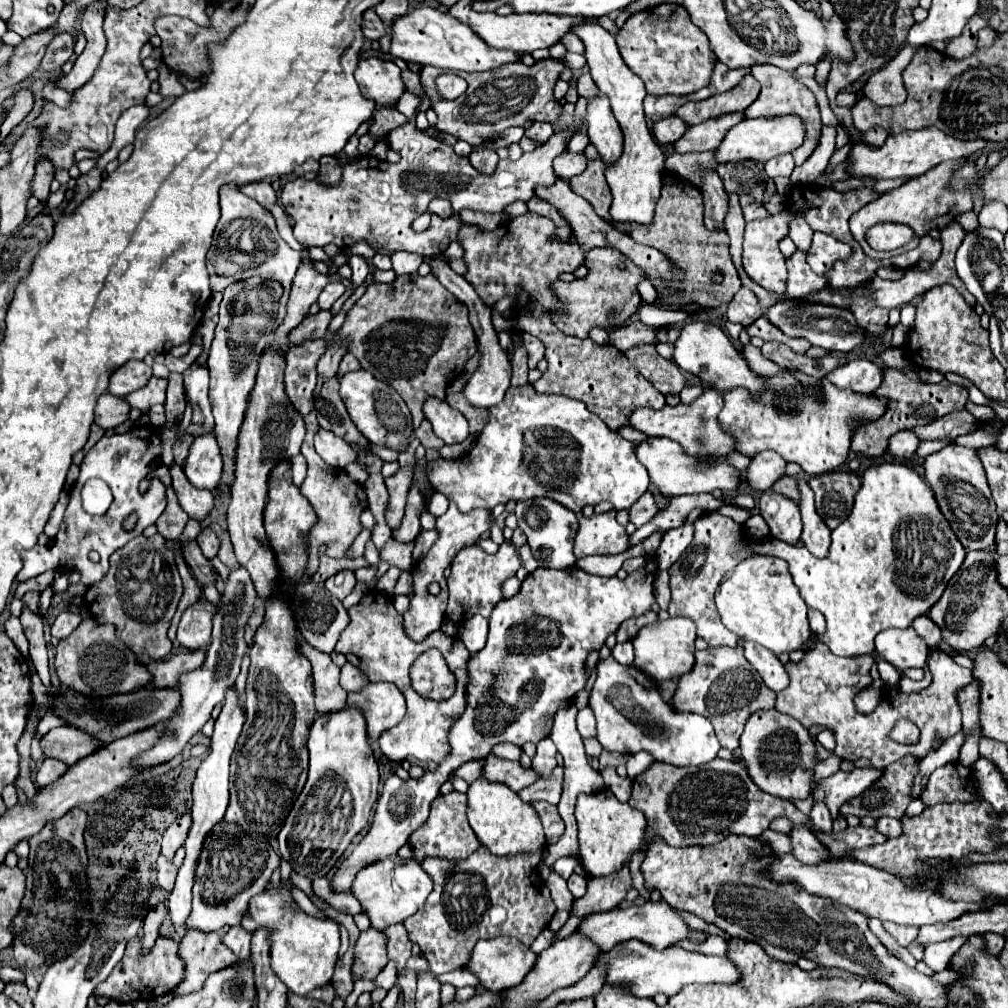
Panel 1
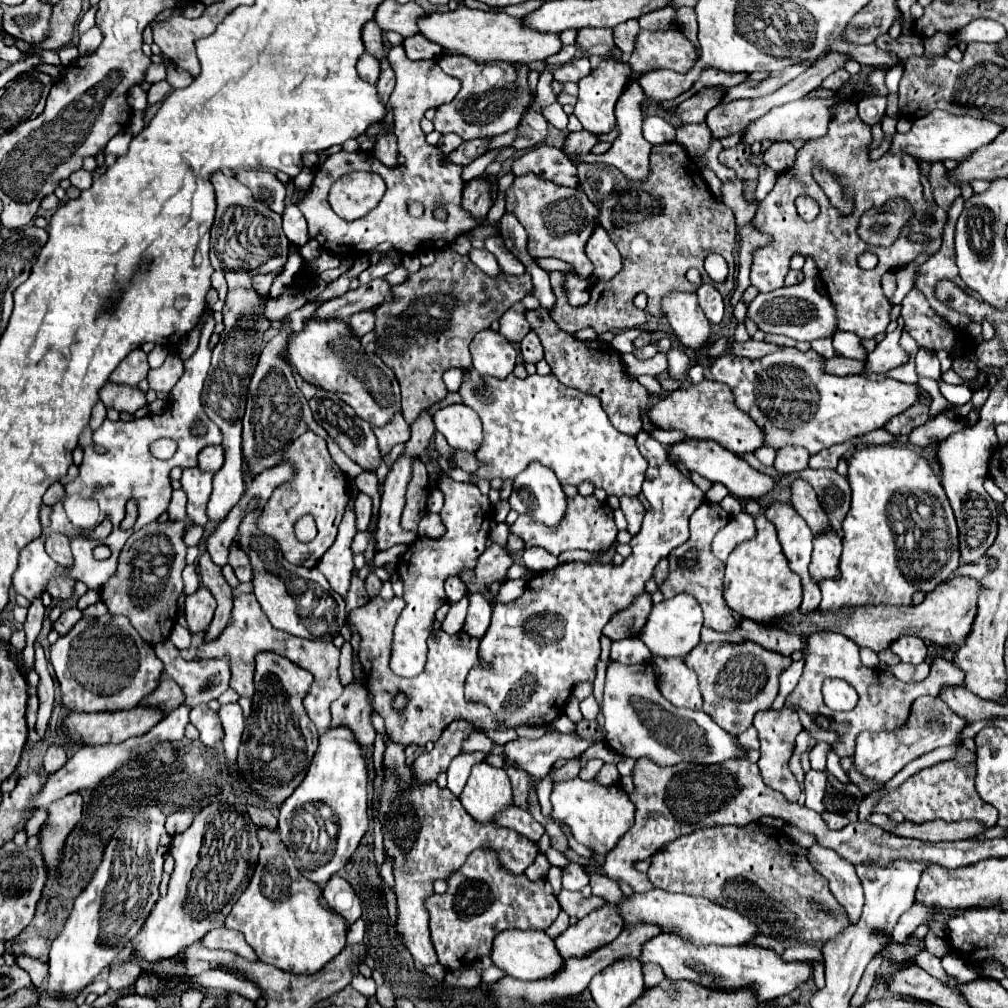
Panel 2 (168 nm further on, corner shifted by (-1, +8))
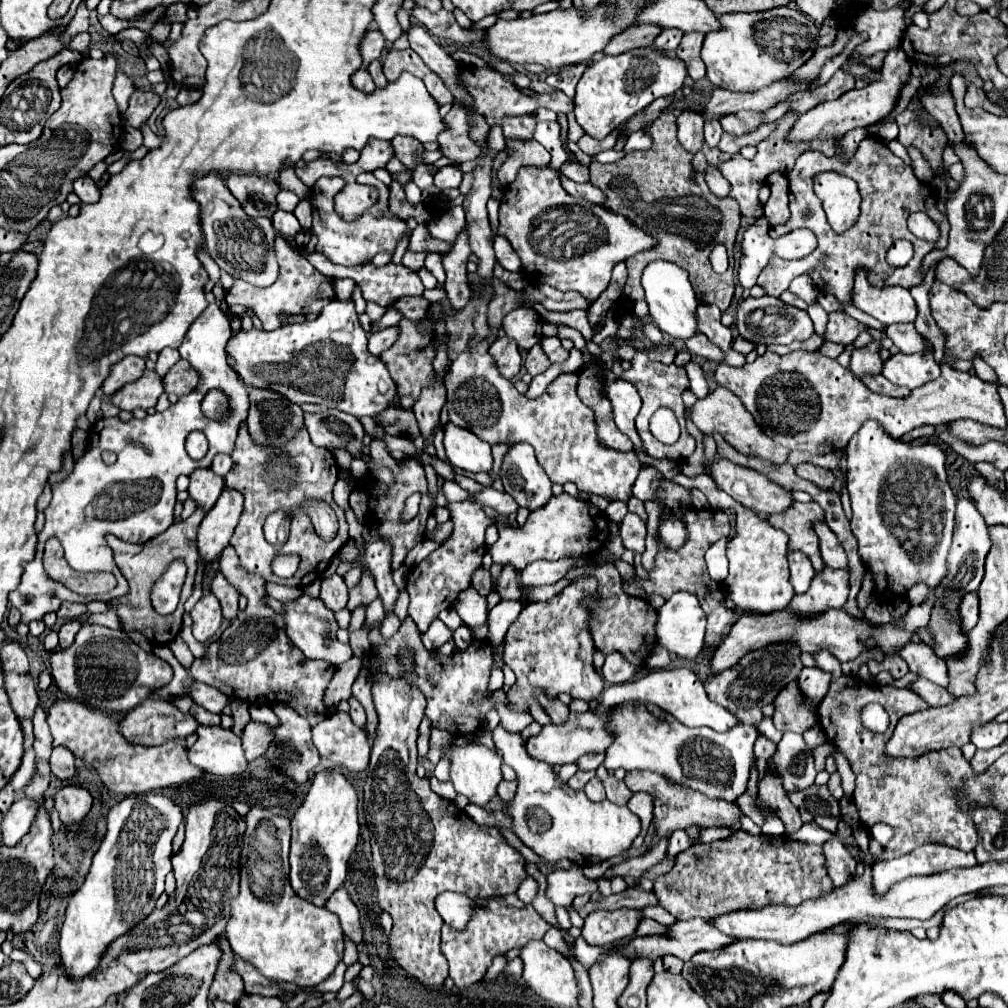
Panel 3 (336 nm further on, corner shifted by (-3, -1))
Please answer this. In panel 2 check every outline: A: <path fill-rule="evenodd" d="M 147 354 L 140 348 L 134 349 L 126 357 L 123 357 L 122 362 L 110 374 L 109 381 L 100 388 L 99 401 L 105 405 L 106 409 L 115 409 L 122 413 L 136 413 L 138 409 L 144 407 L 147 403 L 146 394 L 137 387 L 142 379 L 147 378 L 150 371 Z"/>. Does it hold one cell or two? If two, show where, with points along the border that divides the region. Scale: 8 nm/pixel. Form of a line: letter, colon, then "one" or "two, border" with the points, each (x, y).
A: two, border (109, 381), (123, 384), (136, 386)

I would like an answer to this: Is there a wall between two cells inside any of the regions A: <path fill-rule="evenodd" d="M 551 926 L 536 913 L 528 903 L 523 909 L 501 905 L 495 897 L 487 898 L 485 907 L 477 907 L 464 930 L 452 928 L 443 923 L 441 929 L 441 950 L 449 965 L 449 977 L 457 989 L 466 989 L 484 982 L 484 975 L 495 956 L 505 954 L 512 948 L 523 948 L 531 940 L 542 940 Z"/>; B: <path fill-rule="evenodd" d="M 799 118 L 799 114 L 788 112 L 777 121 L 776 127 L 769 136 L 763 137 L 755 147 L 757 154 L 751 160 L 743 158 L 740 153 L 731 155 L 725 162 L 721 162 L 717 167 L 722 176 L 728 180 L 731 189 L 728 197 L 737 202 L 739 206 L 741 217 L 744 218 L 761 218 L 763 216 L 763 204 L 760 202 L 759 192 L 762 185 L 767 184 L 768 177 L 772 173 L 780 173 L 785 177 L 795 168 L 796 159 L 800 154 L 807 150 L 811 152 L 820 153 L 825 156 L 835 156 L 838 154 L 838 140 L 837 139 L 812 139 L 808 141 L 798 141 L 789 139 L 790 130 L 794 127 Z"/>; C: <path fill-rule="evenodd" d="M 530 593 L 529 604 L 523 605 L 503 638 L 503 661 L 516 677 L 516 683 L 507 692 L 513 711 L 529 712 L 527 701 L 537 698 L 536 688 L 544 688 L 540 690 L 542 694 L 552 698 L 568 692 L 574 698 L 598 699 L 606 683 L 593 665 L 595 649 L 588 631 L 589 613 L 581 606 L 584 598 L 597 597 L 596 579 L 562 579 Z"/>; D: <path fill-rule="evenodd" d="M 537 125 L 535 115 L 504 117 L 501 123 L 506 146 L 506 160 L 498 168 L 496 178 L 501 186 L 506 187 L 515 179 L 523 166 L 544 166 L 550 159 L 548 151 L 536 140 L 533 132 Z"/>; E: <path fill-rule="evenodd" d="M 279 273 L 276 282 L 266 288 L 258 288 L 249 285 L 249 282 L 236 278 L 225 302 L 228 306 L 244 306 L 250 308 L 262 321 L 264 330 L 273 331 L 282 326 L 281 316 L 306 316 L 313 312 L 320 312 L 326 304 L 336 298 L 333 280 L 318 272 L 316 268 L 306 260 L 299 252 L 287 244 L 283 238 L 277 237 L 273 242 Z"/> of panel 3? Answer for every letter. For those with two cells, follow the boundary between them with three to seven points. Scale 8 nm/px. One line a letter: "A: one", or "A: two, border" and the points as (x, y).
A: one
B: one
C: two, border (573, 581), (550, 599), (529, 600)
D: two, border (505, 138), (520, 137), (532, 139)
E: one

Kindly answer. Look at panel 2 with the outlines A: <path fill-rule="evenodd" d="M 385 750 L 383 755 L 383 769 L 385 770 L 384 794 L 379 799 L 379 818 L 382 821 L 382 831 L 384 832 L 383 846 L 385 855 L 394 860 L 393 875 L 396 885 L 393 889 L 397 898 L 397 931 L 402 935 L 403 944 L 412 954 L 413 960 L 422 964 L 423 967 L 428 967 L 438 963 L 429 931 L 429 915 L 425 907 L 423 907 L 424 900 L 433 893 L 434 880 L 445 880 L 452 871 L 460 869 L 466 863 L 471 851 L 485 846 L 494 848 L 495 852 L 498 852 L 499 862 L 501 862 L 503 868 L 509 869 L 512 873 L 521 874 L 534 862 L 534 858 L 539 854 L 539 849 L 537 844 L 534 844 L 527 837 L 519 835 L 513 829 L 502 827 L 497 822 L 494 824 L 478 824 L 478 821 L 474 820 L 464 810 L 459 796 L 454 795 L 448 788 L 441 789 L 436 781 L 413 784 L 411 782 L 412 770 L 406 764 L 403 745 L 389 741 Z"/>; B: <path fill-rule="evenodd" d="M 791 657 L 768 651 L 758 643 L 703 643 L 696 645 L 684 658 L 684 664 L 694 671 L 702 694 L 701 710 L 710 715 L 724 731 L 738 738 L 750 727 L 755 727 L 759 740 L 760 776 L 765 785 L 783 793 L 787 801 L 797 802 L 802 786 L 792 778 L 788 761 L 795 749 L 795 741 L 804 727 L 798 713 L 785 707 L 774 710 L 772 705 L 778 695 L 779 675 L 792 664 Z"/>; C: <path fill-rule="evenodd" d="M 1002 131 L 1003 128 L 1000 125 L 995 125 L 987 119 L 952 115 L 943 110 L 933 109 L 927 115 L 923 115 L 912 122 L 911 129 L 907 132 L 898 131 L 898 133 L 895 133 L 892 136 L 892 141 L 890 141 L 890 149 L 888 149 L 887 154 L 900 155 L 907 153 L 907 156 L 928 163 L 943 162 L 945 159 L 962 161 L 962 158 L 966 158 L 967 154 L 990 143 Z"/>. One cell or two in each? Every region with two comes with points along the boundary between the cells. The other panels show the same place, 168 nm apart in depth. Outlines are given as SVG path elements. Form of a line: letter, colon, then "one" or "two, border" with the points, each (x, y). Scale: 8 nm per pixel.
A: one
B: two, border (771, 708), (758, 710), (753, 715), (753, 725)
C: one

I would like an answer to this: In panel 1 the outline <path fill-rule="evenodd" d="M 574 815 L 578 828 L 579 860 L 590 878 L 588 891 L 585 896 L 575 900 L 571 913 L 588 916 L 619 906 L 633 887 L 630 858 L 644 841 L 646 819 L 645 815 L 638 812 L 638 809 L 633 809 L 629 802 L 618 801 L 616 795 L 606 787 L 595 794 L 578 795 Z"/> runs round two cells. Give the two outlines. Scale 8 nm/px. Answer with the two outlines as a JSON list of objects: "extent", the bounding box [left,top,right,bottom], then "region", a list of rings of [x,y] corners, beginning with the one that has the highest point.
[{"extent":[574,787,645,876],"region":[[[606,787],[595,794],[578,795],[574,815],[578,828],[579,860],[590,876],[608,876],[621,869],[644,841],[645,815],[633,809],[629,802],[618,801]]]},{"extent":[572,860,633,916],"region":[[[630,860],[608,876],[588,879],[588,891],[585,896],[575,900],[572,914],[588,916],[588,914],[605,912],[619,906],[625,899],[629,889],[633,887],[633,877],[630,870]]]}]

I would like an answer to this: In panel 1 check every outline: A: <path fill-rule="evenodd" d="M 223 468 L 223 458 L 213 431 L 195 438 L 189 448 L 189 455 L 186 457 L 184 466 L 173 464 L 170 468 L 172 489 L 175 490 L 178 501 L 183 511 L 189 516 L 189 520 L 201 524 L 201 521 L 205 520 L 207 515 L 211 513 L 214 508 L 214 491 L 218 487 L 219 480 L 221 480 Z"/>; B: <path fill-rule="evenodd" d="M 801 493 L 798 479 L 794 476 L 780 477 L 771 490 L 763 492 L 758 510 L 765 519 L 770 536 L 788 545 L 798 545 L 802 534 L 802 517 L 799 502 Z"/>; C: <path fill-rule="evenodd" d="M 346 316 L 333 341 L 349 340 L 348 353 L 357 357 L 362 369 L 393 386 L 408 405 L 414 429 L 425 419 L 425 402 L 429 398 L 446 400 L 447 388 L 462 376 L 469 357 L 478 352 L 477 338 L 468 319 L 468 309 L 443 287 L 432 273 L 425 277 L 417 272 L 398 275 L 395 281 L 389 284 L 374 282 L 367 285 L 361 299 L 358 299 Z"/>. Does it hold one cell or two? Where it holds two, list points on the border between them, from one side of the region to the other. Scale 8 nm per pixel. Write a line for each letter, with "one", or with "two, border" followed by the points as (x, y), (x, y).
A: two, border (182, 467), (182, 471), (192, 484), (199, 488), (207, 488), (213, 492)
B: two, border (771, 490), (787, 496), (797, 504)
C: one

